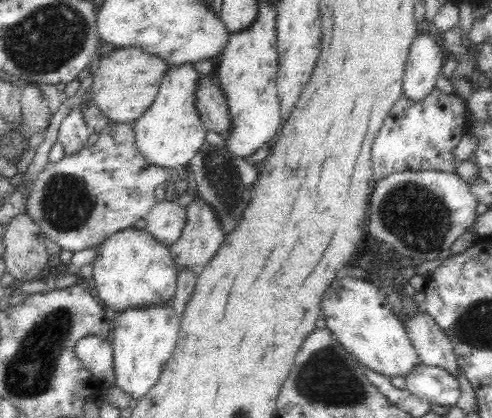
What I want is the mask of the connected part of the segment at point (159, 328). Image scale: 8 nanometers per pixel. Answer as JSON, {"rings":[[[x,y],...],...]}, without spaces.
{"rings":[[[170,302],[148,304],[111,314],[110,338],[114,355],[115,384],[124,389],[131,398],[144,396],[162,375],[164,365],[174,352],[181,319],[176,316]]]}

